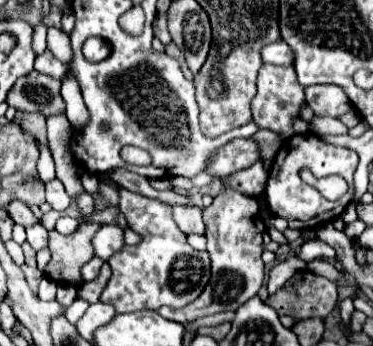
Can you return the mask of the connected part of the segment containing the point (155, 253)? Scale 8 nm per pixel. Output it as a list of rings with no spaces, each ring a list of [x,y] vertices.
[[[121,188],[119,194],[119,208],[129,228],[135,228],[135,232],[141,236],[141,242],[137,246],[121,248],[121,252],[115,252],[107,260],[113,274],[105,292],[101,294],[101,300],[113,304],[117,312],[187,306],[209,282],[209,254],[187,244],[187,236],[177,228],[169,204],[145,198],[125,188]]]

